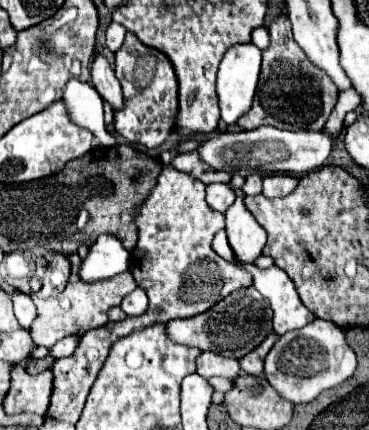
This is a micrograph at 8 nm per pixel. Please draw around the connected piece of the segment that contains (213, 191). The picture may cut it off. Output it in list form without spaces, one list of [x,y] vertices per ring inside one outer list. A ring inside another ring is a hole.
[[[213,183],[213,185],[207,185],[207,203],[219,211],[219,213],[225,213],[235,201],[235,193],[229,185],[223,185],[223,183]]]

